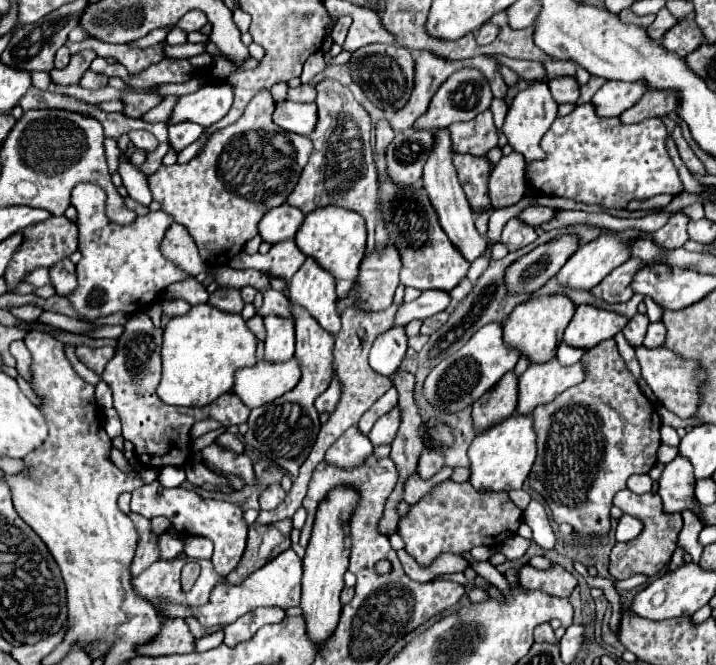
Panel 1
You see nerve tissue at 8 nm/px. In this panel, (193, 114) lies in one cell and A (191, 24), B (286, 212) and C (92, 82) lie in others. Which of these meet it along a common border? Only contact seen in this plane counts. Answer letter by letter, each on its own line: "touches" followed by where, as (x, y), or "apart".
A: apart
B: apart
C: apart

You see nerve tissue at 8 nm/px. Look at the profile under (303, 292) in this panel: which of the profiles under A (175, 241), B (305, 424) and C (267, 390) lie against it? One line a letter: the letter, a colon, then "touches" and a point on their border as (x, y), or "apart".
A: apart
B: touches (314, 320)
C: apart

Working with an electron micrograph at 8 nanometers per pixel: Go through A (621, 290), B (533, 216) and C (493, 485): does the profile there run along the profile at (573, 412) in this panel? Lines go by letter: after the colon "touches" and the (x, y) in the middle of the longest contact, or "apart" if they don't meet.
A: apart
B: apart
C: touches (535, 445)

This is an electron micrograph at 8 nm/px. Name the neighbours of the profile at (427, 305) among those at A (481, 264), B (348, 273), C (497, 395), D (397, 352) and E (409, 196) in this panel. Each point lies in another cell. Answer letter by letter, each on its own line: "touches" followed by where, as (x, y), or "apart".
A: apart
B: apart
C: apart
D: touches (399, 325)
E: touches (436, 289)

